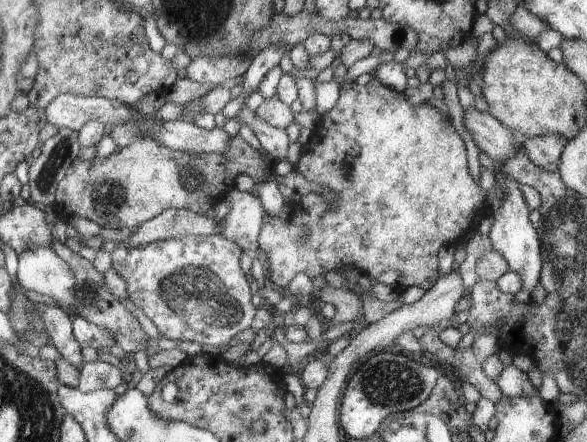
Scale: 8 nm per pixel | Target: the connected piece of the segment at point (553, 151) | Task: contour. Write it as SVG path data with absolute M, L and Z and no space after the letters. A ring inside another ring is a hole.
M545 134L526 138L523 148L526 156L537 167L545 171L557 172L563 148L568 141L565 136Z

